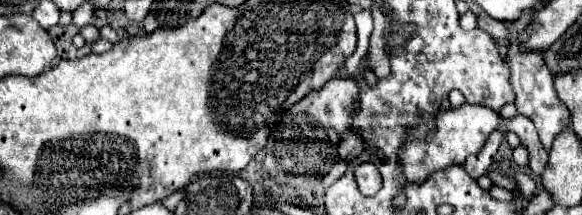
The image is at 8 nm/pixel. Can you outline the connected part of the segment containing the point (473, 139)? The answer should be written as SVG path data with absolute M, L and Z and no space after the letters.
M463 104L459 108L449 108L445 112L439 112L435 118L435 134L425 140L409 140L405 142L405 148L401 148L401 164L405 168L405 176L411 182L425 180L431 172L447 168L451 164L463 164L469 154L477 154L489 134L499 126L501 116L495 110L489 110L485 106L473 106Z

